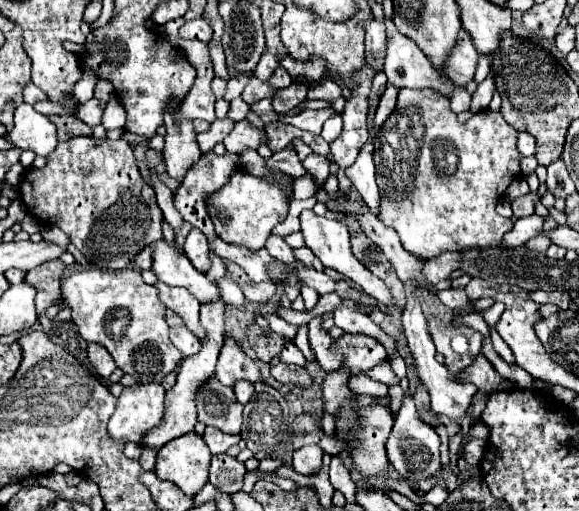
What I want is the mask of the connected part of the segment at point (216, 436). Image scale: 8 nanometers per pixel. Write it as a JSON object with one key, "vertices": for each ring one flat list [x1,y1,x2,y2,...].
{"vertices":[[207,427,205,433,203,433,203,441,207,443,207,447,209,447,209,451,213,455,225,453,231,445,239,443,239,439,241,439,239,435,227,435,227,433,223,433,223,431,215,429,215,427]]}

